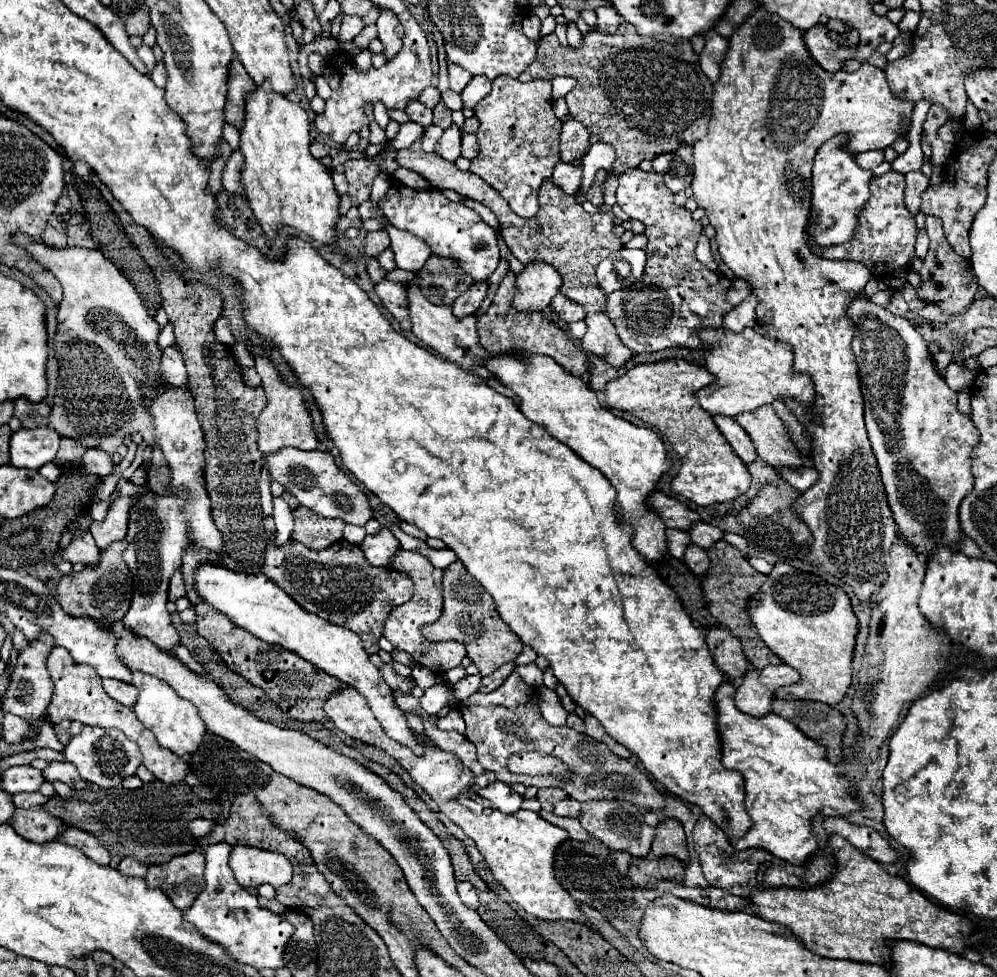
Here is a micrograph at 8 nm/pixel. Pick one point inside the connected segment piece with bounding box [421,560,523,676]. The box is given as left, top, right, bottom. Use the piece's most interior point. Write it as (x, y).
(469, 616)

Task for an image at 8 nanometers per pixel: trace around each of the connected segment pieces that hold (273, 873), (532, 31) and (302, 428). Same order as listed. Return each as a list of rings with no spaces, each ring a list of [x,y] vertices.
[[[233,846],[229,866],[235,880],[243,888],[257,888],[259,884],[271,884],[273,888],[285,886],[291,880],[291,862],[279,854],[253,846]]]
[[[529,14],[523,20],[523,32],[525,32],[527,38],[531,38],[533,42],[537,42],[539,36],[541,36],[541,20],[535,14]]]
[[[257,356],[255,358],[255,370],[261,378],[261,386],[265,388],[265,394],[267,394],[267,406],[263,408],[263,412],[259,414],[257,418],[257,432],[259,432],[259,450],[263,454],[271,454],[271,452],[277,452],[279,448],[285,448],[285,446],[295,446],[299,450],[315,450],[317,448],[317,436],[313,432],[313,426],[311,426],[311,418],[303,406],[303,398],[301,398],[301,392],[295,390],[293,386],[287,386],[277,370],[271,366],[271,362],[263,356]]]

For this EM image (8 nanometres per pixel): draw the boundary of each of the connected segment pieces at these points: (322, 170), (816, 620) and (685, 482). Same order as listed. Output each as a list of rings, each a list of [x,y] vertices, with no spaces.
[[[257,86],[253,92],[247,92],[245,122],[239,144],[245,158],[241,182],[253,216],[269,238],[287,224],[321,244],[331,244],[335,240],[333,228],[339,218],[339,196],[327,168],[309,152],[309,128],[307,112],[285,96],[277,96],[277,92]]]
[[[775,564],[773,570],[771,570],[771,574],[767,576],[767,582],[759,588],[757,596],[753,596],[753,600],[749,600],[749,618],[751,618],[751,622],[755,624],[757,634],[759,634],[759,638],[767,644],[767,648],[769,648],[773,654],[777,654],[785,664],[793,666],[793,668],[801,674],[801,680],[799,680],[797,684],[789,684],[789,686],[785,686],[785,688],[777,688],[777,692],[775,692],[777,698],[785,698],[785,700],[819,700],[819,702],[825,702],[825,704],[829,704],[829,706],[835,706],[837,702],[841,702],[841,698],[845,696],[845,692],[847,692],[847,688],[849,688],[849,684],[851,684],[851,672],[853,672],[853,670],[851,670],[851,656],[853,656],[855,634],[857,634],[857,616],[853,614],[849,596],[847,596],[841,588],[837,588],[837,586],[833,586],[833,584],[821,580],[821,578],[815,576],[815,574],[795,570],[795,568],[789,566],[789,564]]]
[[[673,358],[653,364],[637,364],[625,376],[607,382],[605,398],[607,406],[629,412],[641,422],[651,424],[663,434],[681,456],[681,470],[671,480],[671,490],[693,500],[699,506],[711,506],[735,500],[747,492],[751,474],[743,466],[741,458],[727,444],[713,418],[699,406],[693,392],[711,384],[713,374],[703,366],[695,366],[687,360]]]

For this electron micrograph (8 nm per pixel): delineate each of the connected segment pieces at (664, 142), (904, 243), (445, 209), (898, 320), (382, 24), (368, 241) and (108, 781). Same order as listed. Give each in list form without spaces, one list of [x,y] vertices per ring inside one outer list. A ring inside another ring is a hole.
[[[627,22],[619,24],[619,28],[617,28],[615,34],[603,34],[603,32],[599,32],[597,28],[589,30],[585,36],[581,36],[581,46],[579,46],[579,48],[561,46],[561,44],[557,42],[557,36],[555,36],[555,34],[547,34],[547,36],[543,36],[543,38],[537,42],[537,56],[535,56],[535,60],[525,68],[525,72],[519,76],[519,80],[521,80],[521,82],[531,82],[531,80],[540,78],[551,80],[553,77],[558,76],[558,74],[561,76],[562,74],[567,74],[567,76],[573,76],[573,78],[577,80],[577,86],[565,96],[567,106],[569,106],[569,114],[571,114],[575,120],[579,120],[585,128],[589,128],[589,132],[591,132],[591,144],[595,144],[595,142],[609,142],[609,144],[615,146],[615,150],[617,150],[617,160],[615,160],[615,164],[613,164],[611,170],[617,172],[617,174],[623,174],[625,170],[639,166],[641,160],[653,160],[655,156],[665,154],[665,152],[673,152],[673,150],[677,150],[677,148],[681,148],[681,146],[693,146],[699,138],[703,138],[703,136],[707,134],[707,124],[709,124],[709,120],[711,120],[711,110],[709,110],[709,108],[711,108],[713,84],[711,84],[711,80],[703,74],[703,70],[701,70],[701,66],[699,66],[699,54],[693,52],[689,40],[677,40],[675,44],[671,44],[671,42],[657,42],[657,40],[653,40],[653,38],[647,38],[647,36],[637,34],[637,30],[635,30],[631,24],[627,24]]]
[[[895,170],[873,178],[873,192],[869,202],[863,206],[859,214],[855,238],[831,248],[817,248],[811,240],[807,240],[809,248],[817,256],[829,260],[859,260],[867,264],[871,274],[877,278],[889,278],[897,270],[907,270],[915,256],[917,226],[915,226],[915,216],[905,208],[903,188],[905,188],[905,176]]]
[[[393,182],[387,198],[381,202],[385,218],[399,230],[405,230],[431,248],[431,256],[451,258],[455,264],[473,278],[473,282],[485,282],[499,266],[499,248],[495,230],[481,220],[481,216],[461,202],[447,200],[439,190],[411,190],[405,184]]]
[[[863,292],[849,298],[847,316],[855,324],[853,352],[857,366],[859,372],[865,374],[861,378],[861,390],[865,398],[867,434],[879,464],[897,530],[905,536],[905,540],[909,540],[909,544],[913,544],[913,548],[925,552],[925,556],[931,556],[937,546],[947,546],[951,552],[959,552],[963,542],[963,532],[959,528],[959,504],[973,488],[971,452],[979,444],[979,432],[969,416],[957,410],[957,392],[951,390],[937,374],[923,336],[907,318],[891,314]]]
[[[381,12],[375,24],[379,28],[379,40],[385,44],[387,58],[393,58],[403,42],[401,22],[397,20],[397,16],[393,16],[393,12]]]
[[[385,230],[367,232],[363,244],[365,244],[365,254],[367,256],[377,256],[377,254],[381,254],[389,246],[389,234]]]
[[[83,726],[83,730],[71,738],[71,742],[61,752],[63,758],[77,766],[79,776],[89,780],[101,788],[115,788],[121,784],[125,776],[133,776],[137,766],[141,764],[141,750],[137,744],[127,740],[121,730],[115,728],[99,728],[99,726]]]

